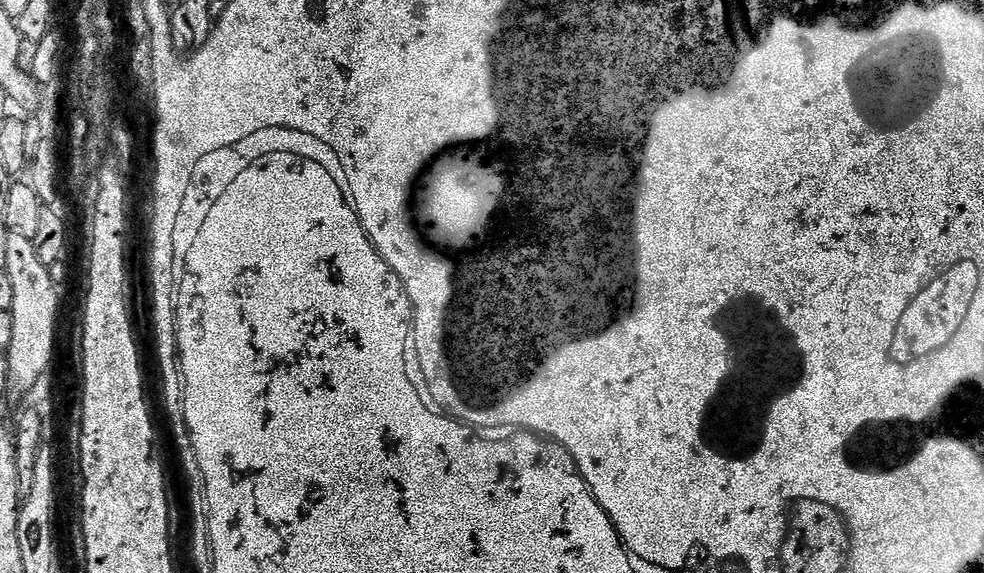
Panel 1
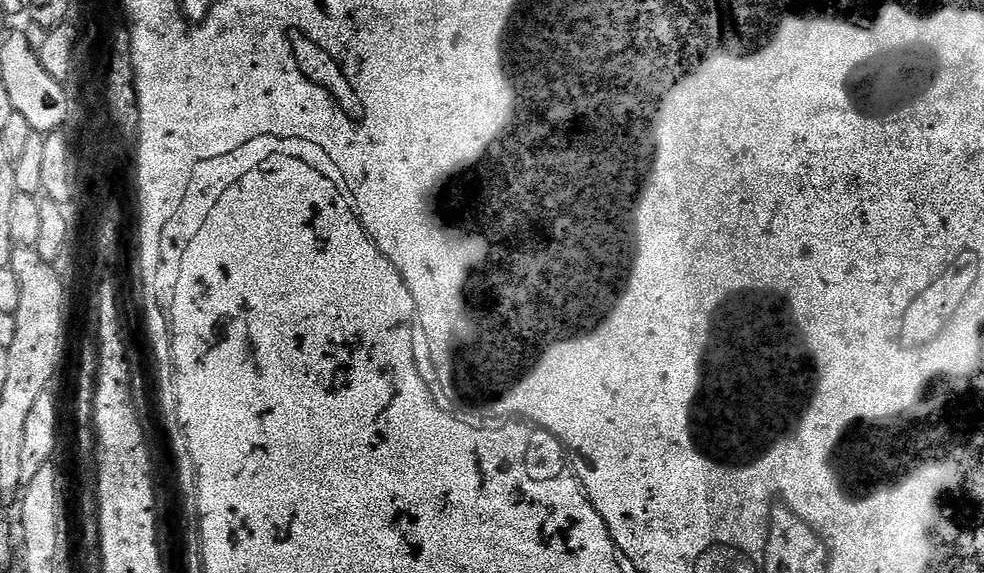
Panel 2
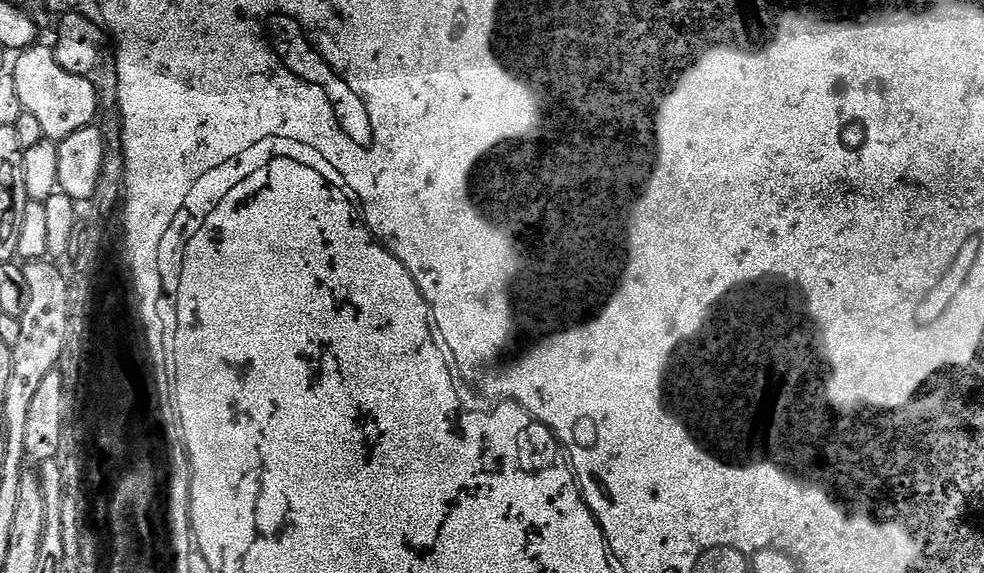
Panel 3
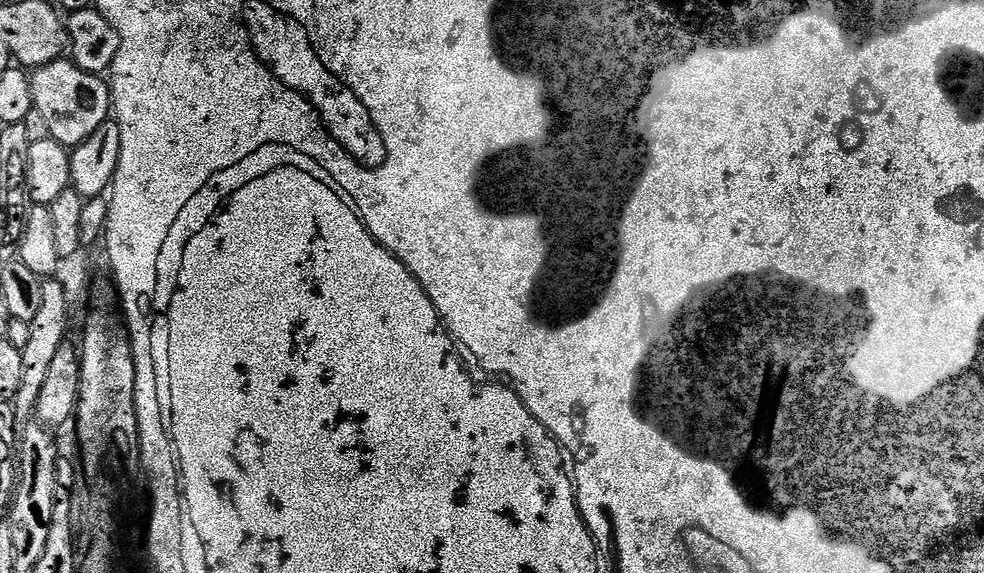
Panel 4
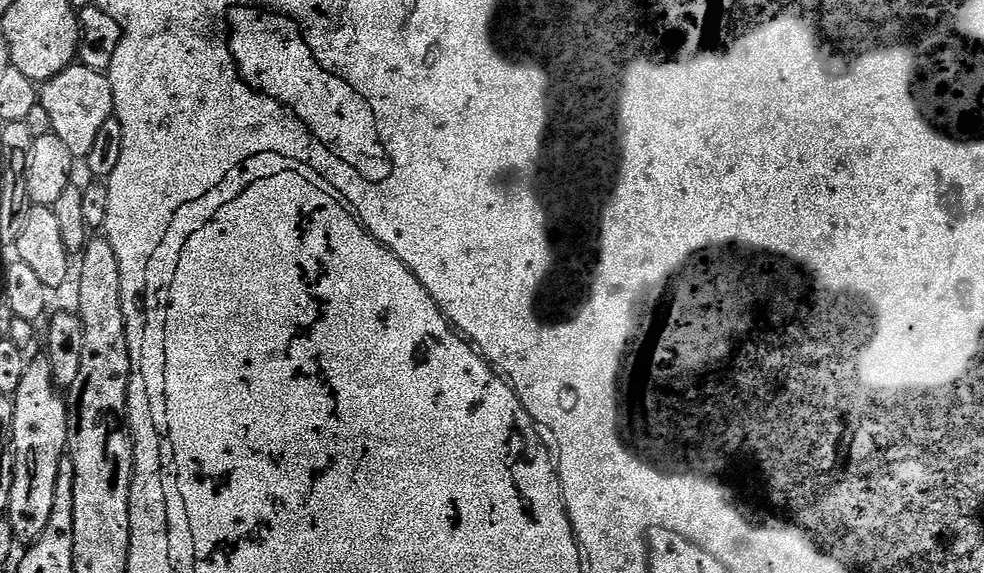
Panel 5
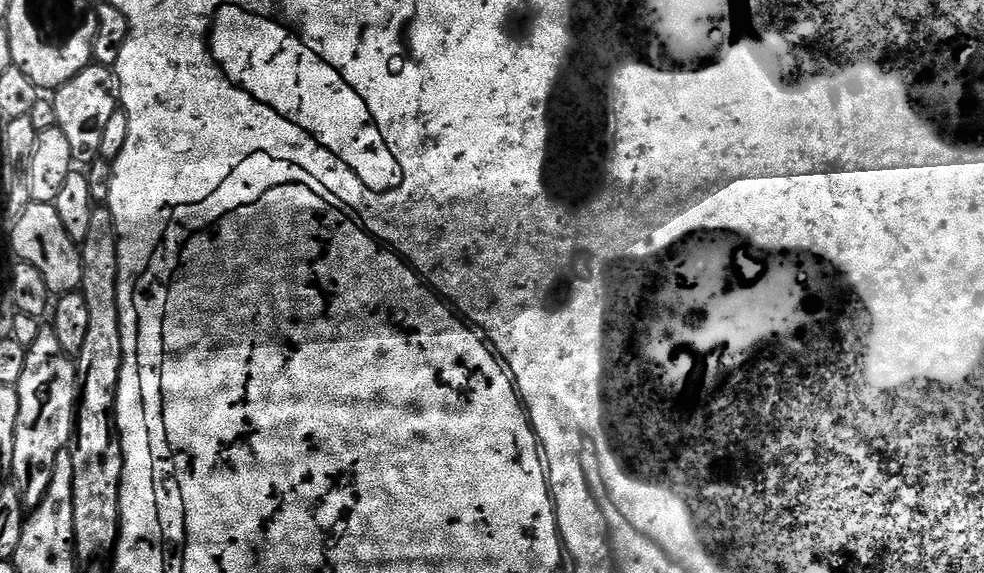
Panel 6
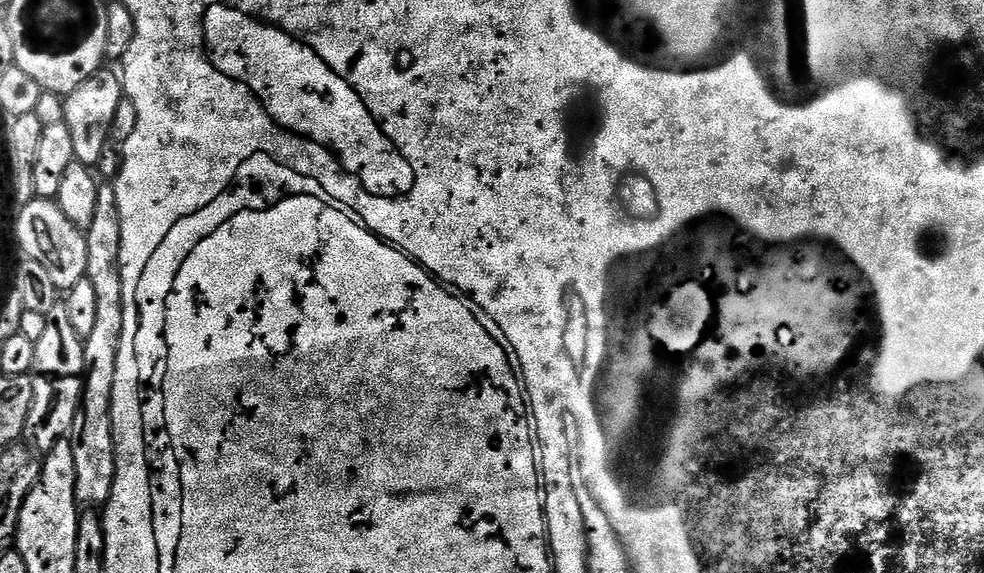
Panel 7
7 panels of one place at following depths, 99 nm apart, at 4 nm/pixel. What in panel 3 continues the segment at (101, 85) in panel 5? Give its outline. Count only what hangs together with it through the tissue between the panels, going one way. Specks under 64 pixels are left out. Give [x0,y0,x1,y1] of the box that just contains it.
[10,42,102,142]

